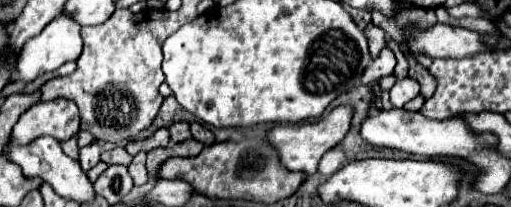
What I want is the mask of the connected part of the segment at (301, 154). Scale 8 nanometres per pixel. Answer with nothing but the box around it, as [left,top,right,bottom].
[266,105,352,175]

